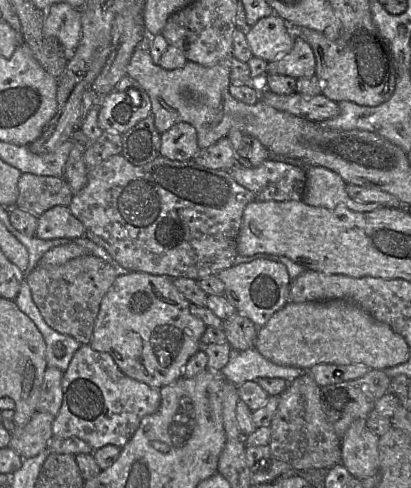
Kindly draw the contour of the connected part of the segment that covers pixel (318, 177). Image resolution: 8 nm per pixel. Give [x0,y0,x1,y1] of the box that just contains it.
[301,166,383,213]

